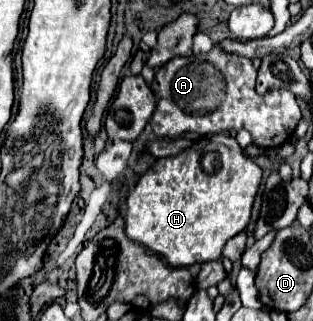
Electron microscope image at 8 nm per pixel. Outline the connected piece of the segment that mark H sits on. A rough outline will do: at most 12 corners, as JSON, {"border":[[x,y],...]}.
{"border":[[215,134],[159,158],[125,234],[175,268],[219,262],[263,170]]}

